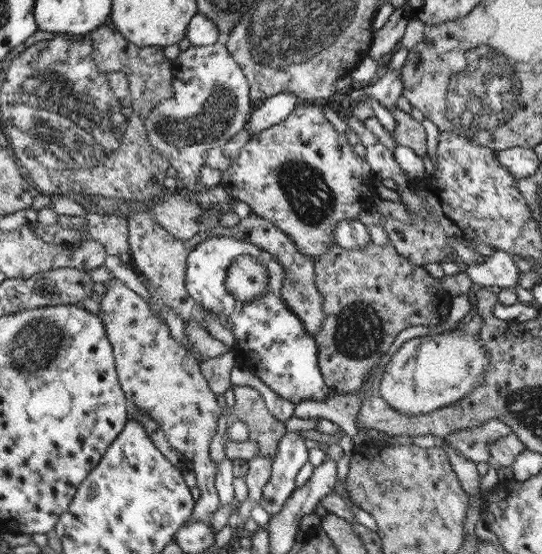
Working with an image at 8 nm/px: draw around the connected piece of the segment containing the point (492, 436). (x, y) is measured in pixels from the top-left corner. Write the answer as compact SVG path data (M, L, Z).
M488 419L486 423L478 427L458 429L452 433L445 434L443 439L446 445L452 446L458 454L472 462L488 463L490 449L488 446L505 438L512 432L510 426L498 419Z

